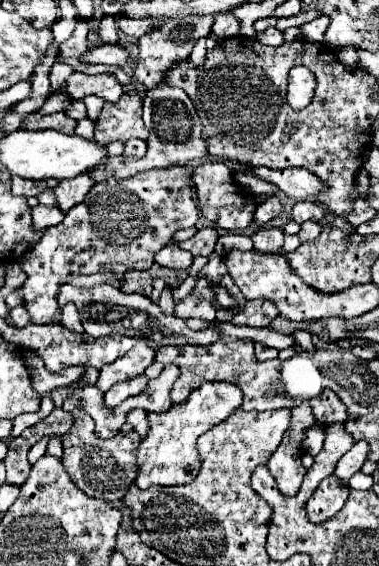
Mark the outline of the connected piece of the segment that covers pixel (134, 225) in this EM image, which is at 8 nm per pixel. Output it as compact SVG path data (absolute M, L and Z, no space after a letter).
M171 166L167 170L139 172L131 178L109 178L95 184L81 204L75 204L47 234L21 258L21 268L27 274L21 286L31 322L55 324L61 320L61 306L57 304L59 282L69 276L113 270L123 274L137 268L147 270L153 264L155 250L171 242L173 234L191 228L197 222L195 188L191 186L193 166Z

